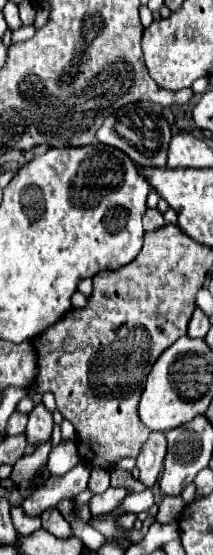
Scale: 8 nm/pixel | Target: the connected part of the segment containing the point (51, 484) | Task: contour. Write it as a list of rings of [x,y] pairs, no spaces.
[[[79,463],[63,477],[51,475],[23,501],[23,509],[27,515],[41,515],[45,509],[55,507],[63,499],[73,499],[87,487],[89,487],[89,467],[85,467],[85,463]]]

